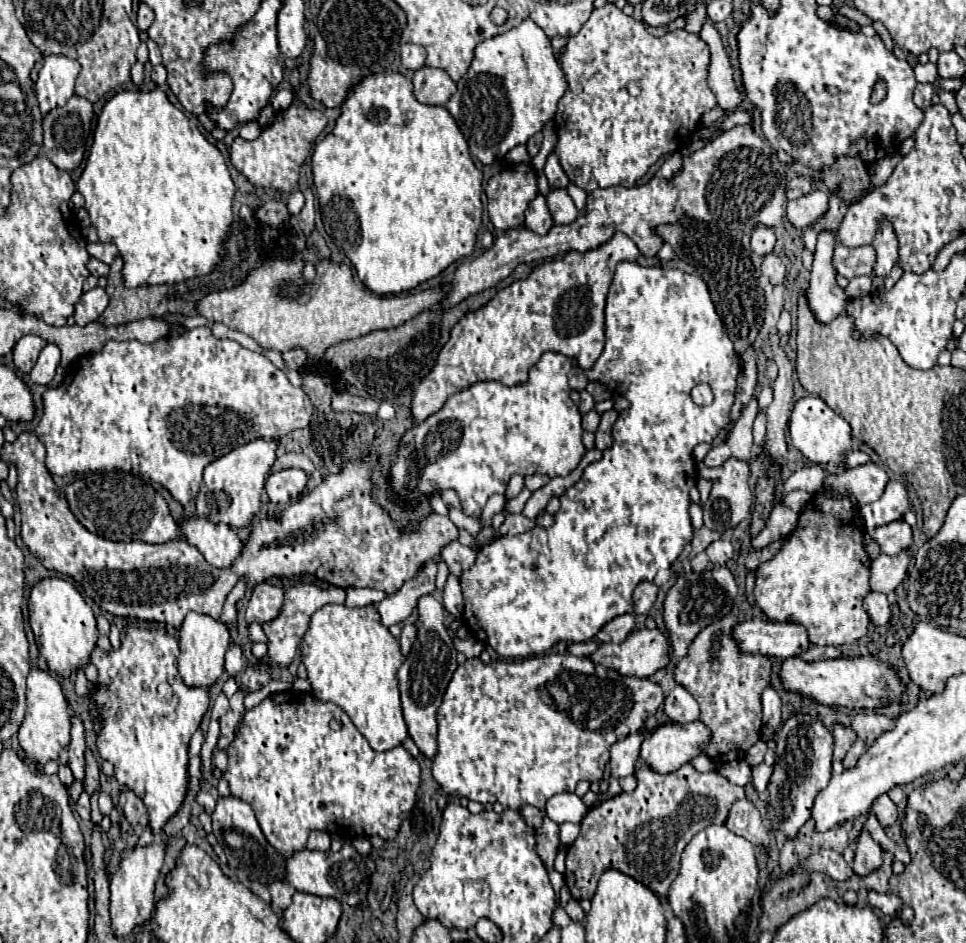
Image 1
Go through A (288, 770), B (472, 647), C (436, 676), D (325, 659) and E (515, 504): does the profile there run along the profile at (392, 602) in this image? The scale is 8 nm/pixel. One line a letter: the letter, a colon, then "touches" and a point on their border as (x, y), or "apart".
A: apart
B: apart
C: touches (420, 598)
D: touches (379, 617)
E: apart

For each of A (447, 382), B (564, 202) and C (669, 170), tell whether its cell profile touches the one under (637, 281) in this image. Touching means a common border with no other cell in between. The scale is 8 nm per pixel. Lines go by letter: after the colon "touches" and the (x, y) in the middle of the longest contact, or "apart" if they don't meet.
A: touches (604, 310)
B: apart
C: apart

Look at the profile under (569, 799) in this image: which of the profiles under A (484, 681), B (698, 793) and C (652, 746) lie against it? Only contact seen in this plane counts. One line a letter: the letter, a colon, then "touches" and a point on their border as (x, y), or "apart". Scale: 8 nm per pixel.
A: touches (556, 794)
B: touches (583, 815)
C: apart

